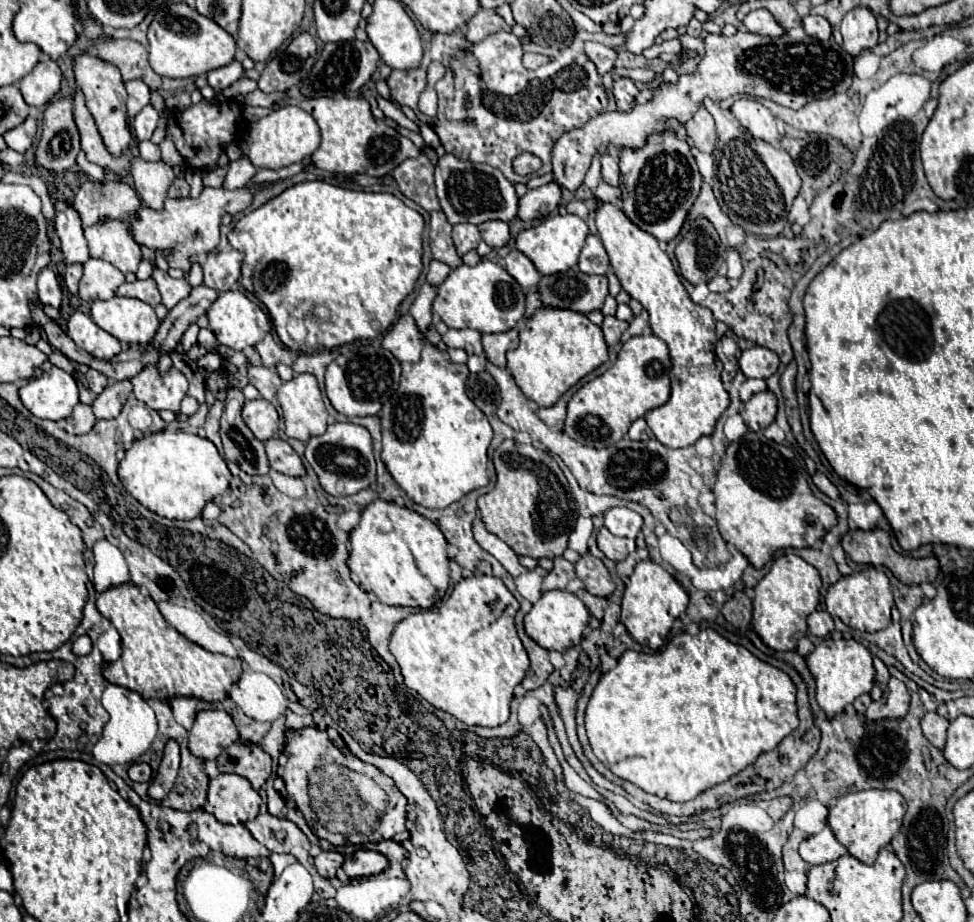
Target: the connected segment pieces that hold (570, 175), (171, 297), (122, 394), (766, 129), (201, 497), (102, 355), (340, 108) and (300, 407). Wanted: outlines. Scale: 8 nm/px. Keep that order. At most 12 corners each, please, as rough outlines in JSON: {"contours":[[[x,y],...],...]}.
{"contours":[[[708,35],[694,73],[552,147],[576,191],[602,147],[640,149],[710,97],[800,109],[852,85],[834,41]],[[154,269],[166,309],[178,305],[192,291],[186,279],[172,279]],[[129,380],[112,381],[92,403],[96,419],[120,415]],[[738,99],[732,113],[752,137],[780,143],[774,115],[754,99]],[[184,431],[134,441],[124,489],[166,519],[194,519],[232,473]],[[76,311],[68,319],[68,337],[96,359],[122,351],[116,337]],[[304,99],[318,169],[384,177],[420,149],[366,99]],[[314,375],[282,383],[276,397],[288,437],[326,431],[328,411]]]}

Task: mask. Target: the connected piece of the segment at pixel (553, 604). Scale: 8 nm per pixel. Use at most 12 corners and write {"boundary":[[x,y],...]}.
{"boundary":[[546,591],[524,617],[548,651],[578,645],[588,607],[570,591]]}

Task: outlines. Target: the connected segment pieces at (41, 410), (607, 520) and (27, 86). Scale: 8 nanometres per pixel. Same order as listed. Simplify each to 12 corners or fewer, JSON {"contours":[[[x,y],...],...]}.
{"contours":[[[52,367],[20,387],[32,415],[60,421],[78,403],[78,385]],[[626,507],[604,513],[604,525],[616,537],[636,539],[642,517]],[[52,59],[20,81],[24,101],[44,107],[60,91],[62,71]]]}

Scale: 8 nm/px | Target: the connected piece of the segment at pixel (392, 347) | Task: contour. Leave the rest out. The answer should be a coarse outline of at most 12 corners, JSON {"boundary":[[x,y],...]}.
{"boundary":[[402,315],[382,339],[398,361],[420,359],[424,337]]}

